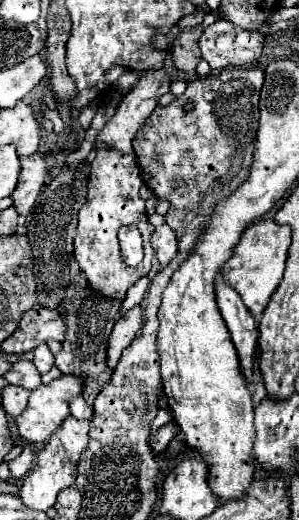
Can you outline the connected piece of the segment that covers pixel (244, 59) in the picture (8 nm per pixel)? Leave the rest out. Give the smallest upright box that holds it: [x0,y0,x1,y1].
[198,19,264,69]

